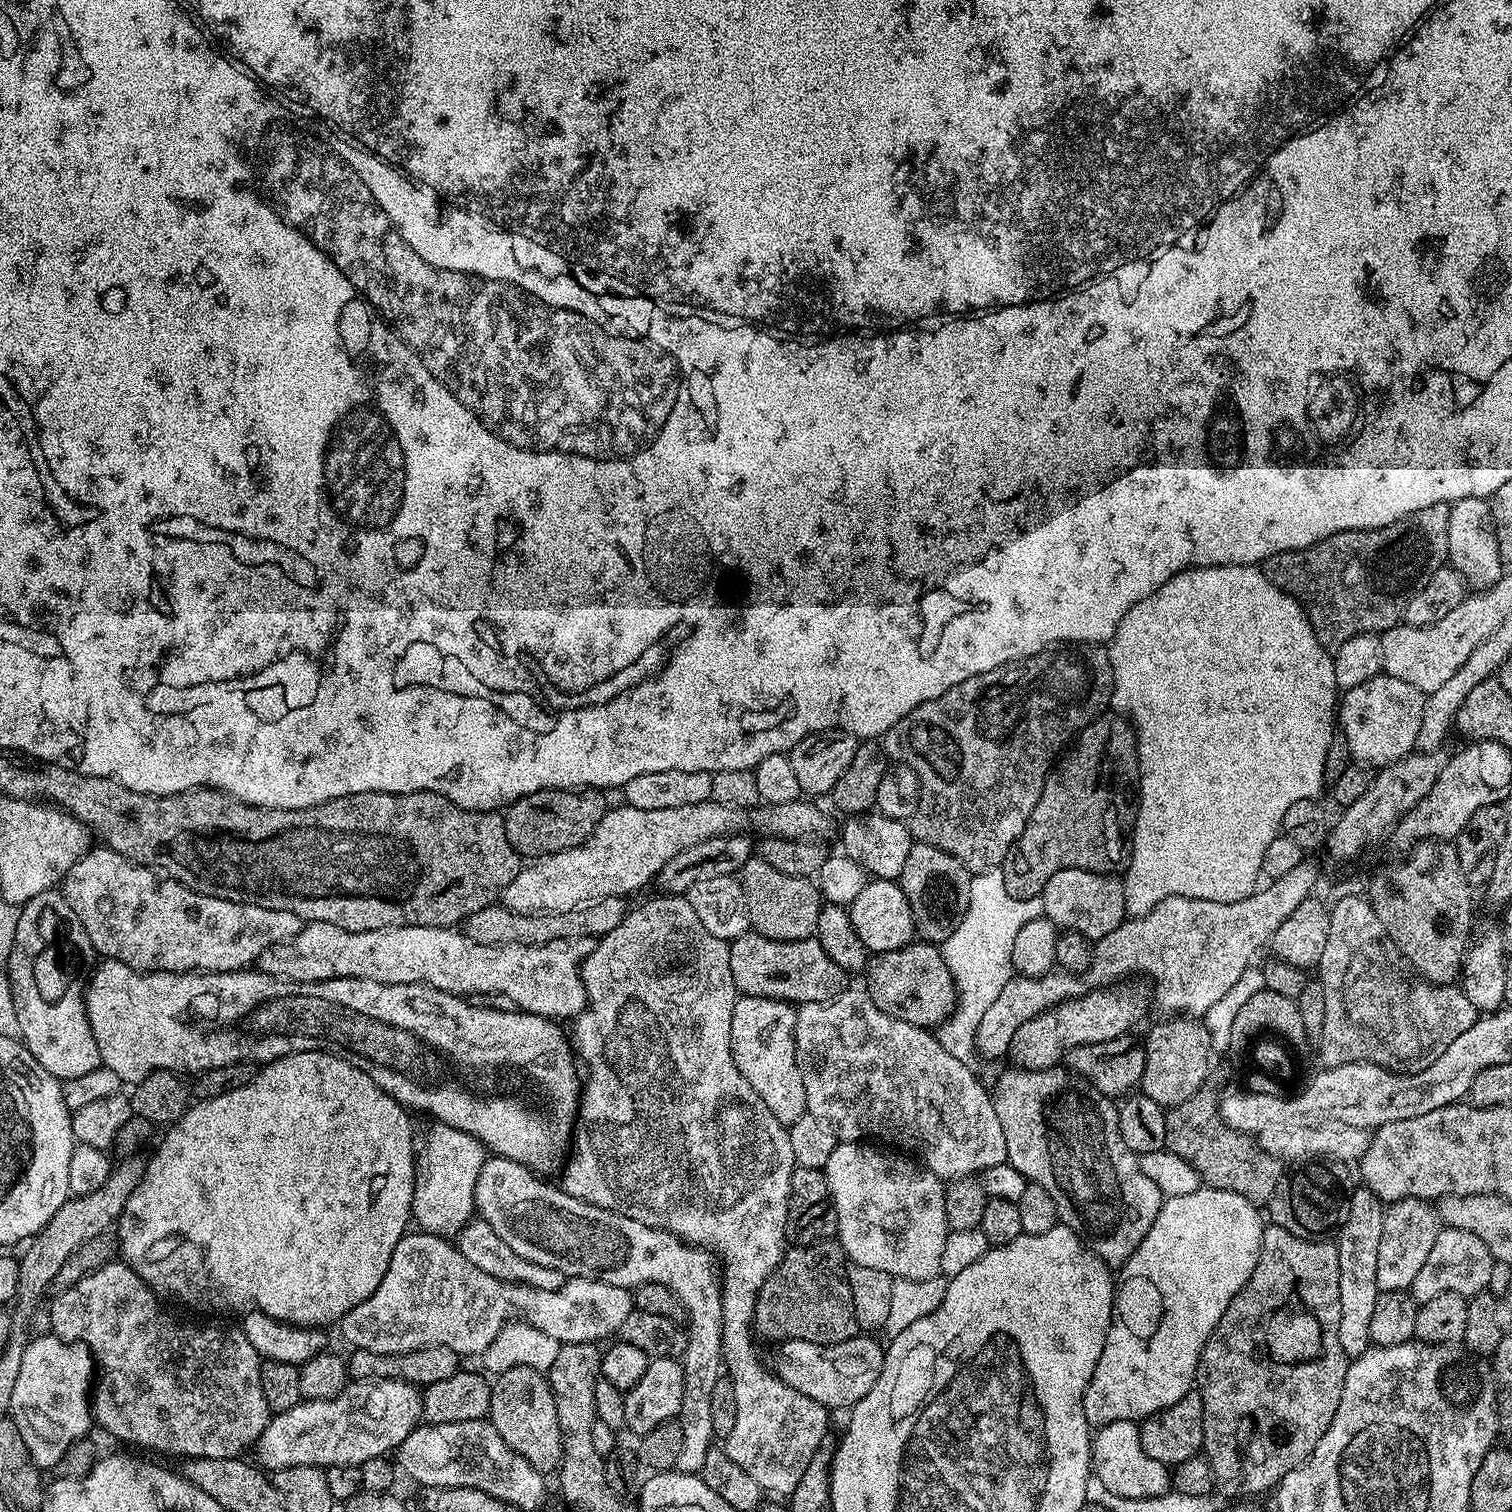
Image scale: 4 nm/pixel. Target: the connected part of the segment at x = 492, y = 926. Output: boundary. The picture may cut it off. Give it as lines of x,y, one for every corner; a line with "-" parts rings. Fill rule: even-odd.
607,896
605,900
598,900
576,908
572,912
546,912
543,914
529,914
527,912
511,912
503,906
493,906
478,910
474,915
463,921
463,931
474,943
499,945
539,945
550,944
554,939
561,942
580,942
583,936
601,938
610,934
614,926
618,926
628,915
630,908
623,896

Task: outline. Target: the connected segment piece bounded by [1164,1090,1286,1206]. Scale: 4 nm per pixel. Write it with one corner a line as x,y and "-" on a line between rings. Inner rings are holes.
1208,1090
1195,1092
1186,1102
1167,1109
1164,1147
1190,1162
1207,1187
1242,1194
1242,1198
1257,1206
1267,1205
1286,1172
1282,1161
1266,1154
1247,1132
1239,1132
1222,1122
1217,1097
1212,1097

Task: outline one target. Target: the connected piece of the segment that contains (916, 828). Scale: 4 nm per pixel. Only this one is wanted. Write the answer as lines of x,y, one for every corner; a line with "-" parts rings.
1060,646
1055,650
1040,652
1037,656
1026,656
1023,660
1003,664
1002,667
990,670
986,674
966,678
966,682
958,682
958,686
946,690
946,694
942,694
938,698
930,698
930,702
922,702
922,706
910,710
910,714
906,714
898,722
894,722
894,726
890,726
890,730
884,733
882,743
884,755
888,757
889,761
910,766
910,770
914,770
914,774
918,774
918,782
920,783
918,810
914,810
910,821
913,841
929,844
954,858
958,858
958,862
962,862
972,874
999,869
1009,859
1009,857
1007,858
1008,851
1011,848
1013,851
1014,845
1019,841
1034,806
1038,806
1038,798
1042,794
1044,783
1048,781
1048,773
1053,771
1058,757
1065,751
1069,741
1079,736
1080,731
1087,724
1091,724
1101,712
1109,707
1111,699
1112,667
1110,666
1107,647

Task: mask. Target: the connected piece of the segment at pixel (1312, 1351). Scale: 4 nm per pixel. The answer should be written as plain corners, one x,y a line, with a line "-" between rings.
1269,1223
1264,1230
1260,1257
1256,1263
1254,1274
1238,1290
1236,1297
1230,1302
1226,1314
1218,1318
1218,1326
1214,1326
1214,1334
1206,1342
1202,1350
1202,1358
1196,1371
1195,1391
1202,1398
1204,1411
1204,1446
1203,1455
1207,1457
1212,1471
1212,1482
1215,1491
1221,1492
1224,1498
1256,1498
1259,1492
1275,1489
1290,1470
1294,1470
1318,1446
1322,1434
1330,1426
1334,1414
1338,1410
1338,1402
1342,1402
1342,1386
1346,1382
1346,1370
1350,1358
1342,1350
1342,1342
1338,1342
1338,1318
1342,1318
1342,1302
1338,1302
1338,1250
1335,1243
1324,1238
1307,1240
1290,1234
1290,1230
1282,1230
1282,1226

